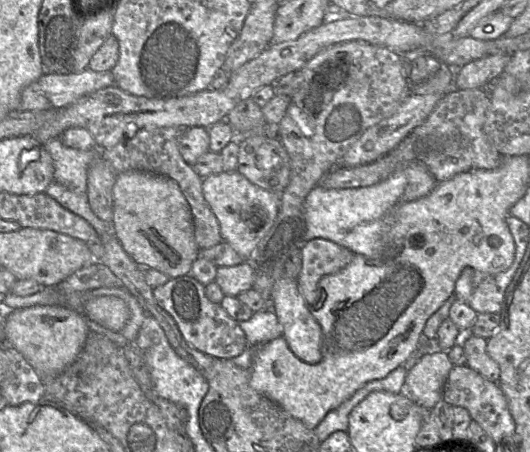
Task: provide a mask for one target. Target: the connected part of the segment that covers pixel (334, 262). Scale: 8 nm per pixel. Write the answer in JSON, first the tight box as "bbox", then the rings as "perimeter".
{"bbox":[297,238,354,307],"perimeter":[[[313,238],[302,245],[302,267],[297,278],[300,292],[310,307],[321,296],[319,280],[344,269],[354,258],[350,249],[324,238]]]}

